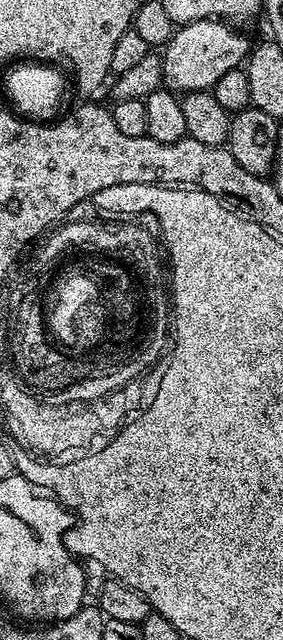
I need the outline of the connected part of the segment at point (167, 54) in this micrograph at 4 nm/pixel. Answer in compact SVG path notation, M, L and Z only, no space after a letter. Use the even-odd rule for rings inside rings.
M199 20L181 24L173 31L162 49L164 84L177 94L206 92L222 78L222 74L241 67L248 59L250 43L239 27L223 20Z

